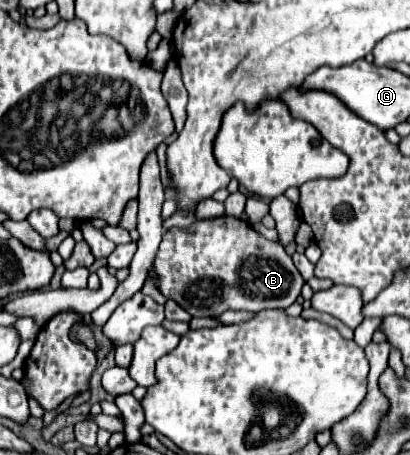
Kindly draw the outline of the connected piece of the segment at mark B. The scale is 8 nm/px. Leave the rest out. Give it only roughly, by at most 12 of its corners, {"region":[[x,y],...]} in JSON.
{"region":[[237,217],[169,229],[159,289],[191,317],[289,307],[303,277]]}

